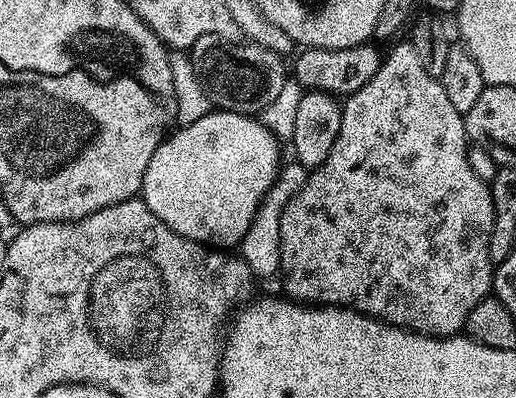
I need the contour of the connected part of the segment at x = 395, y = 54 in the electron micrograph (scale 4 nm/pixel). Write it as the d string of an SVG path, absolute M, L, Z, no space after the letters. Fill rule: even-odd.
M408 40L395 41L390 54L385 55L382 66L354 94L345 99L340 120L340 132L332 144L332 152L328 152L328 160L324 164L313 167L309 171L302 190L296 192L284 208L280 218L280 278L286 281L285 297L299 304L317 304L320 306L347 306L366 314L369 318L379 318L381 322L391 322L404 330L412 330L416 334L431 334L434 338L453 338L465 327L468 316L480 300L491 293L494 285L495 263L488 256L488 244L494 231L494 205L488 183L480 180L476 172L472 172L472 164L468 164L468 139L466 136L466 119L464 114L456 110L448 100L439 79L424 72L424 64L416 48Z

